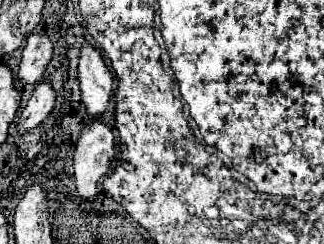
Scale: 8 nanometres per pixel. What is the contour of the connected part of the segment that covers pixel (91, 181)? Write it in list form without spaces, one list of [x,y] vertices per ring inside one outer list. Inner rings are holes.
[[[90,122],[80,132],[74,150],[74,180],[84,202],[96,200],[98,182],[112,170],[114,136],[102,122]]]

